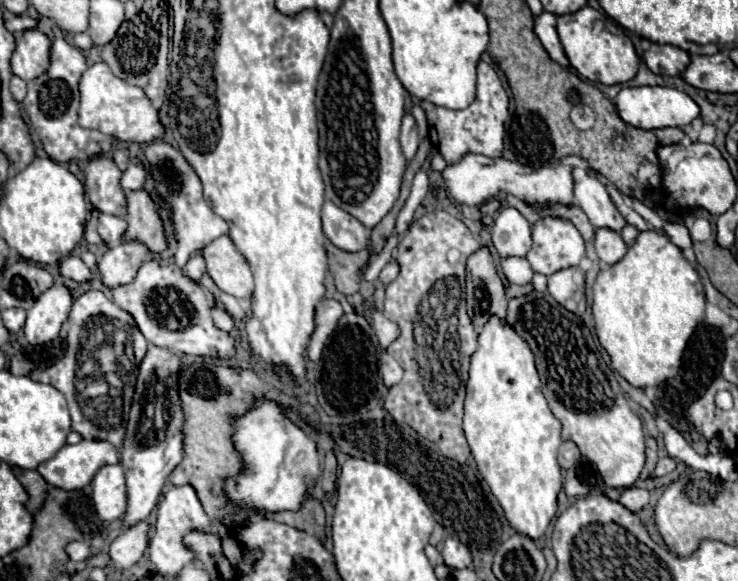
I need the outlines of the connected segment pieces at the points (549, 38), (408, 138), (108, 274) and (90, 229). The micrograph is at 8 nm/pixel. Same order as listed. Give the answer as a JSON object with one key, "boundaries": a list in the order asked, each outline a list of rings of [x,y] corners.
{"boundaries":[[[[544,12],[536,18],[536,34],[542,42],[542,46],[546,48],[546,52],[550,54],[550,58],[558,64],[562,64],[564,68],[570,66],[566,54],[564,54],[564,48],[560,44],[560,38],[558,38],[558,32],[556,32],[556,16],[550,14],[550,12]]],[[[410,112],[404,114],[404,120],[402,120],[402,132],[400,132],[400,144],[402,144],[402,150],[404,150],[404,156],[406,160],[412,160],[412,156],[416,154],[416,148],[420,144],[420,138],[418,138],[418,126],[412,118]]],[[[122,240],[110,248],[98,262],[100,278],[108,288],[128,284],[134,280],[138,268],[146,262],[148,248],[138,240]]],[[[92,210],[92,216],[90,216],[88,224],[86,224],[86,242],[88,242],[88,244],[102,244],[102,240],[98,238],[98,232],[96,232],[96,228],[94,228],[96,218],[98,218],[98,210]]]]}

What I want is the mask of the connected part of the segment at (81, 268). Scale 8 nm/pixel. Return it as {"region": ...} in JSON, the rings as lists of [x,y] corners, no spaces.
{"region":[[[68,256],[60,262],[60,272],[66,278],[72,278],[76,282],[88,282],[92,278],[92,270],[76,256]]]}

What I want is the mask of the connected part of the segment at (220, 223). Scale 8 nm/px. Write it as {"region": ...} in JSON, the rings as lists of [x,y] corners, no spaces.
{"region":[[[154,140],[146,148],[146,160],[150,164],[150,174],[156,180],[158,194],[164,196],[168,200],[170,208],[174,210],[172,220],[176,224],[176,238],[178,238],[178,252],[176,252],[174,260],[178,266],[184,266],[186,260],[190,258],[190,254],[200,252],[204,246],[208,246],[218,236],[228,234],[228,224],[226,224],[226,220],[222,220],[220,216],[216,216],[210,210],[208,202],[202,196],[200,178],[196,176],[196,172],[186,162],[186,158],[182,156],[180,150],[172,148],[170,144],[166,144],[162,140]]]}

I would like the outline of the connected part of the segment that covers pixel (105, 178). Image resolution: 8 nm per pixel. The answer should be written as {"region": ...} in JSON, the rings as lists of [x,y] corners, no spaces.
{"region":[[[98,156],[86,164],[86,194],[94,208],[104,214],[126,218],[126,194],[120,188],[122,172],[108,156]]]}

